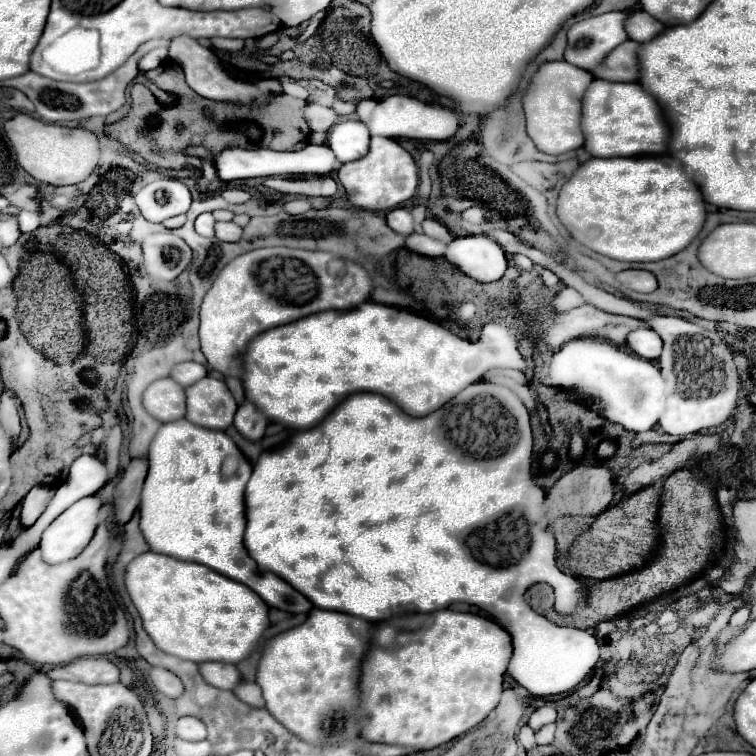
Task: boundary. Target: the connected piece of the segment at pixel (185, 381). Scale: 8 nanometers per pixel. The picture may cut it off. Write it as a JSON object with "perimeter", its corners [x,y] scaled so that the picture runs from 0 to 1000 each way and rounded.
{"perimeter":[[[239,479],[226,489],[226,500],[239,505],[239,511],[245,511],[245,513],[253,511],[255,505],[266,503],[269,497],[274,497],[274,489],[271,489],[271,484],[261,481],[261,479]]]}

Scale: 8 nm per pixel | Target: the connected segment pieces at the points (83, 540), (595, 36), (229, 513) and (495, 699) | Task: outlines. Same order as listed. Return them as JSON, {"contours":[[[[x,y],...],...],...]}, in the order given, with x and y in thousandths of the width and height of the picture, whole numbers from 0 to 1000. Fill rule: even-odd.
{"contours":[[[[115,656],[115,659],[107,659],[104,664],[99,664],[97,669],[91,669],[60,704],[57,704],[57,712],[54,712],[54,720],[52,720],[52,728],[57,730],[57,738],[60,743],[65,746],[81,746],[81,743],[91,743],[97,738],[102,738],[115,722],[118,717],[123,714],[126,709],[126,701],[134,690],[134,675],[139,672],[139,664],[131,659],[131,656]]],[[[803,16],[758,32],[750,42],[747,79],[771,93],[790,93],[803,71],[832,53],[827,42],[829,16]]],[[[239,553],[213,563],[208,579],[202,579],[202,590],[197,590],[194,606],[197,627],[187,651],[184,680],[189,709],[202,730],[269,746],[300,765],[321,770],[358,804],[385,812],[406,812],[414,804],[414,799],[374,765],[345,754],[321,722],[321,704],[327,696],[324,643],[335,619],[306,577],[292,569],[255,563],[255,558]],[[300,603],[313,603],[319,614],[306,632],[292,627],[292,614]]],[[[578,807],[573,812],[544,812],[533,815],[528,820],[515,820],[515,833],[507,839],[496,839],[493,833],[493,849],[488,857],[488,865],[483,865],[480,886],[478,886],[478,934],[483,942],[483,958],[478,966],[478,974],[485,981],[507,981],[507,984],[528,984],[549,992],[570,992],[581,984],[589,984],[623,963],[628,963],[636,952],[644,950],[644,944],[660,931],[663,915],[665,915],[665,894],[671,889],[671,878],[679,865],[679,852],[676,841],[668,831],[663,831],[657,823],[644,820],[631,812],[618,812],[618,810],[599,810],[599,807]]]]}

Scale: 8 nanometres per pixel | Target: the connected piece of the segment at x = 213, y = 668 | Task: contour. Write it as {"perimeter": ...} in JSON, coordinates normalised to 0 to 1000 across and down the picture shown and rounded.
{"perimeter":[[[269,876],[263,878],[263,889],[274,905],[292,910],[292,913],[308,913],[308,907],[319,902],[316,886],[311,881],[292,878],[292,876]]]}

